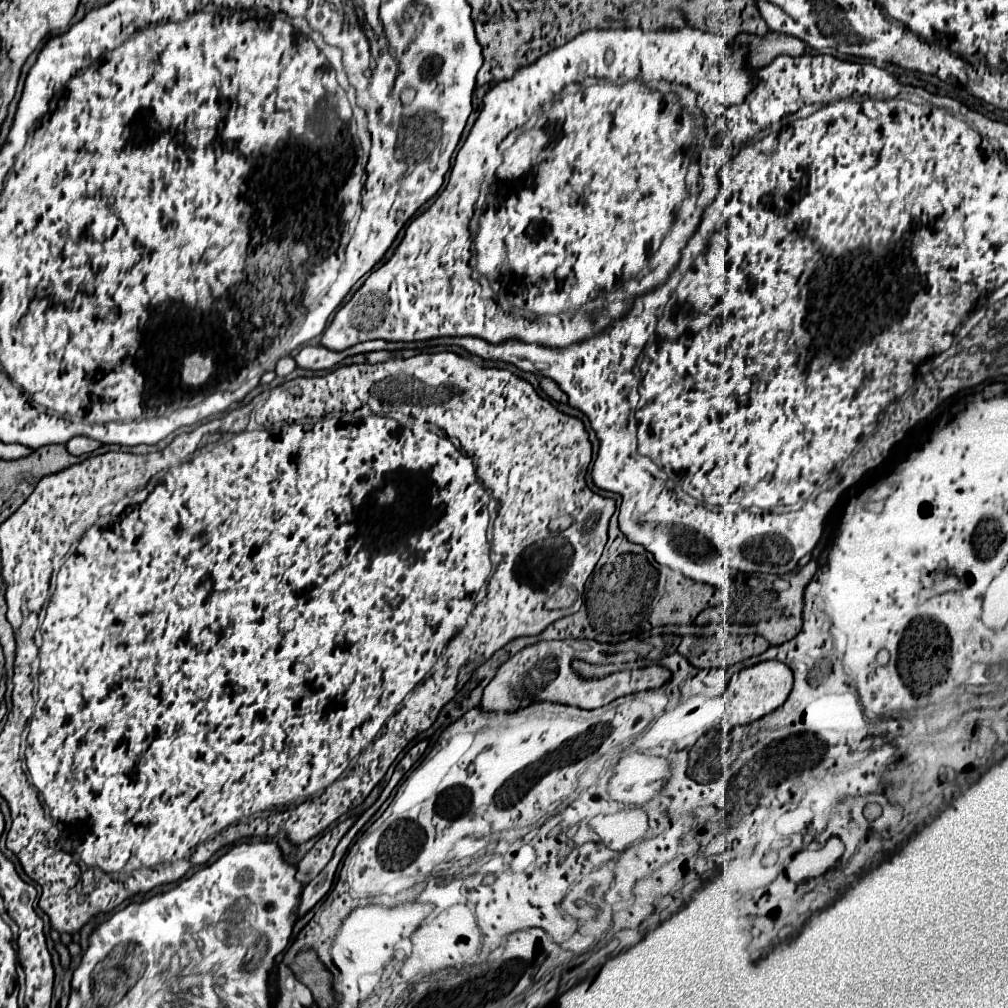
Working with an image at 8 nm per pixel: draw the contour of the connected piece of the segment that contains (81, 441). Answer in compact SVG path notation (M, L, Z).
M74 437L74 439L70 439L70 441L66 443L66 447L68 447L68 451L70 451L72 455L90 453L90 451L94 451L94 449L100 447L100 445L102 445L102 443L92 441L92 439L86 439L86 437Z

